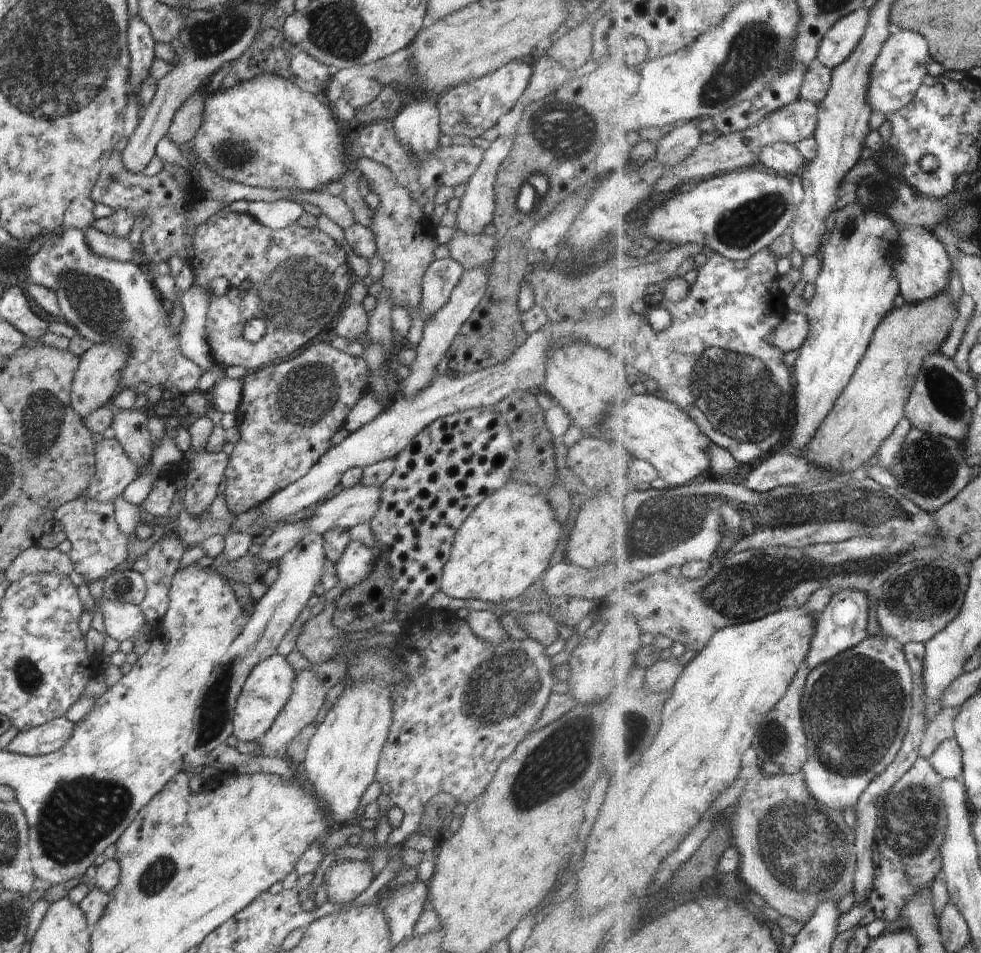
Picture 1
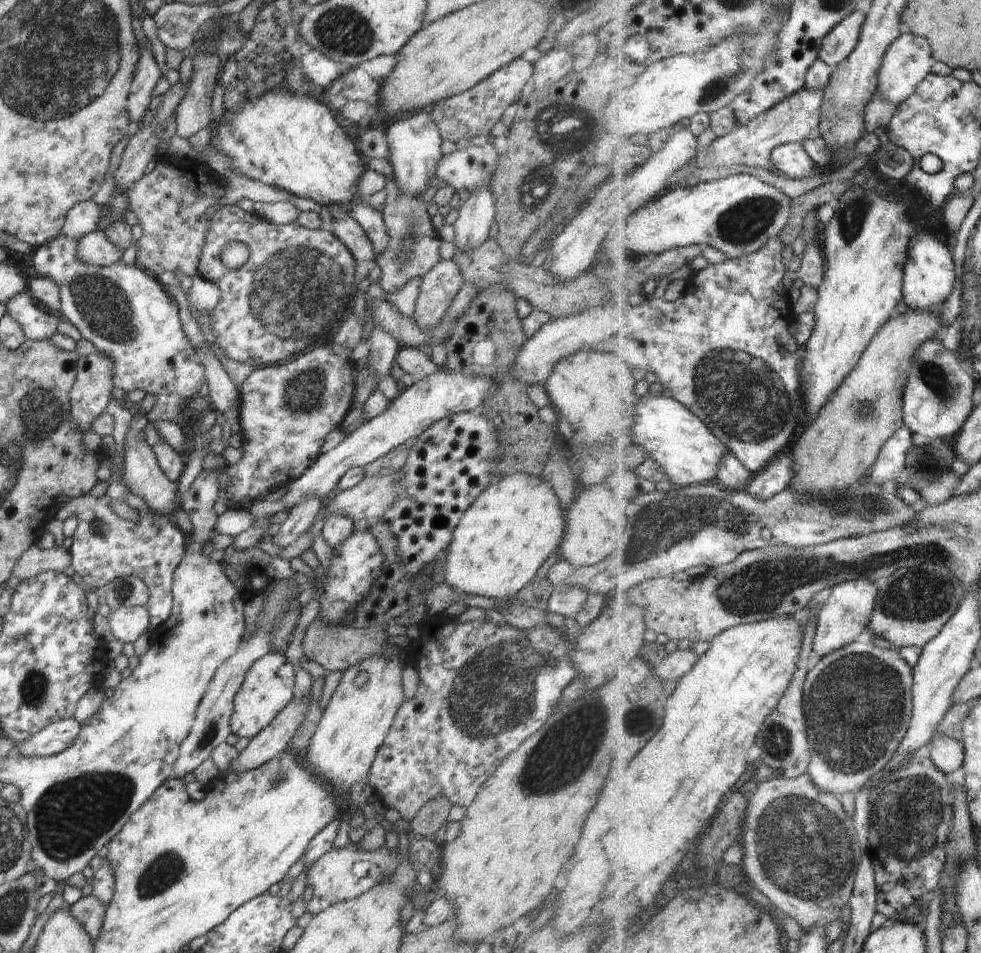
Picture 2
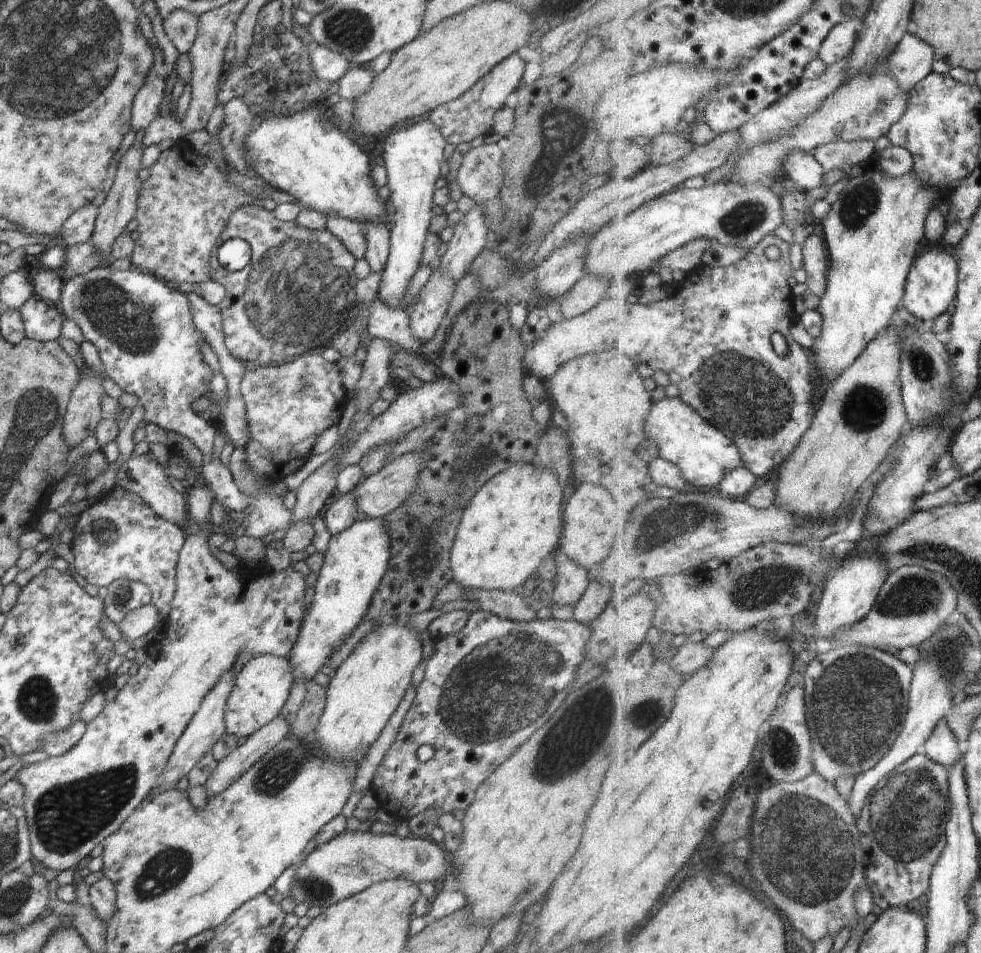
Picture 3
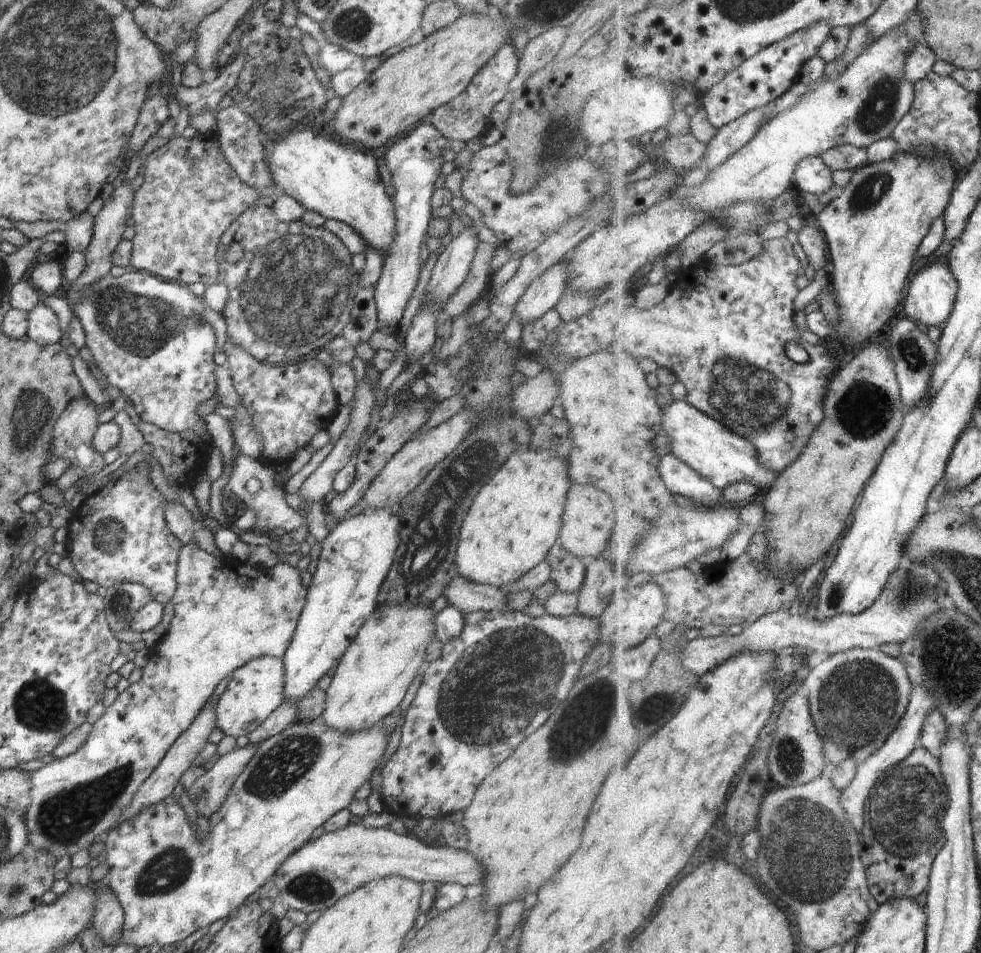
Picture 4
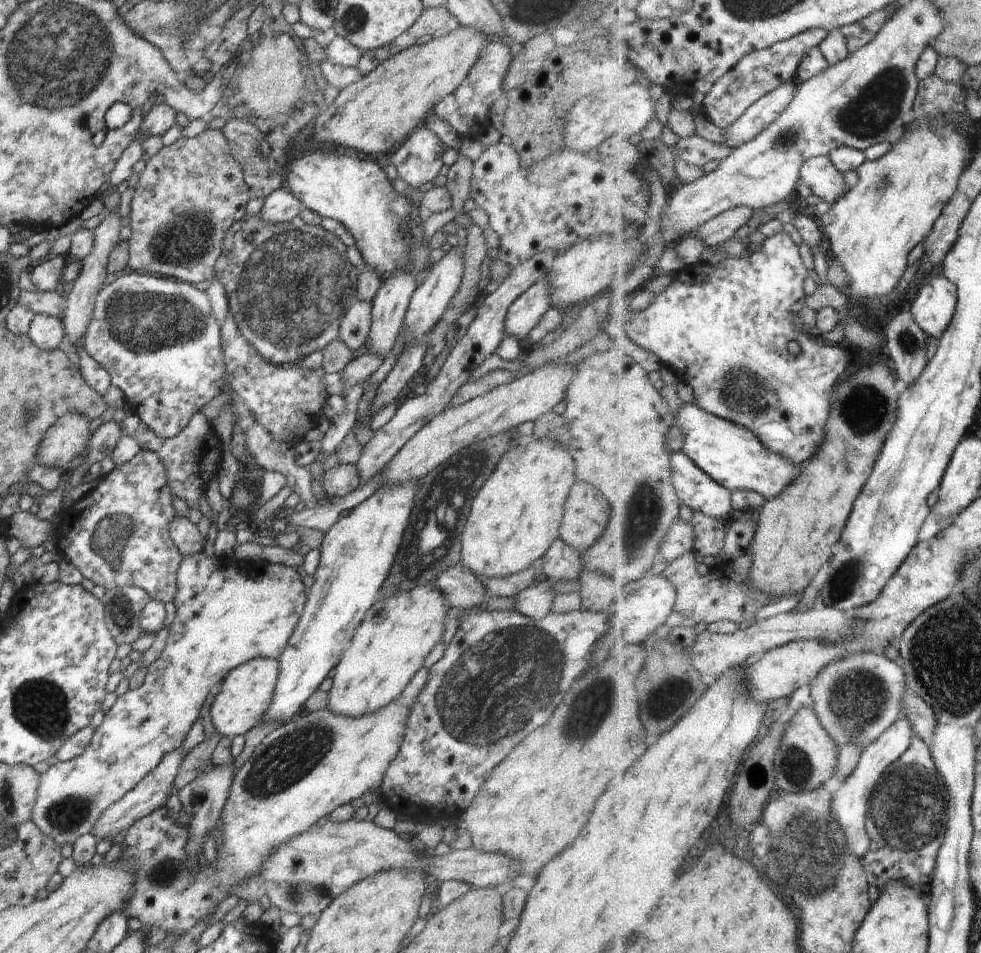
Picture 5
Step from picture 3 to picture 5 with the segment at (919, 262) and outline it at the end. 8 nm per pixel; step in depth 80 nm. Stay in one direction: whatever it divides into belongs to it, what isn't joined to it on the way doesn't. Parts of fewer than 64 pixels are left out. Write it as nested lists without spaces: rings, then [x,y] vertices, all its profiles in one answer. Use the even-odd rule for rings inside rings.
[[[942,274],[928,276],[917,290],[911,311],[929,336],[940,339],[956,316],[959,286]]]

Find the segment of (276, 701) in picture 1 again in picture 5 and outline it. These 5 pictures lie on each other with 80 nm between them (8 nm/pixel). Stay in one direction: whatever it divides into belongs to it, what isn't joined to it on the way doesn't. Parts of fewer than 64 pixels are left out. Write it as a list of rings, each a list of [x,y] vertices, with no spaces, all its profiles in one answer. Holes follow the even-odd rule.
[[[253,658],[232,669],[220,686],[220,693],[211,704],[210,718],[215,730],[230,738],[246,734],[248,730],[260,724],[261,718],[271,703],[279,675],[279,660],[271,658]]]

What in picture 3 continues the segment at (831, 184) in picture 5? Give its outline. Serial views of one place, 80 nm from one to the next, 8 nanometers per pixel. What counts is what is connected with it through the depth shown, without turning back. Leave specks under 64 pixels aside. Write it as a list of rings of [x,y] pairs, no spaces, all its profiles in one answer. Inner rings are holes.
[[[796,151],[790,153],[786,163],[788,180],[805,191],[818,190],[824,187],[826,170],[816,155]]]

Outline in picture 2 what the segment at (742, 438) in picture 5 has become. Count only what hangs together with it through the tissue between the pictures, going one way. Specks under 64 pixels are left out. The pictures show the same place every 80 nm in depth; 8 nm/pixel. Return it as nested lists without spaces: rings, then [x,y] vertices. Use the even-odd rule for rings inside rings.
[[[644,393],[638,404],[636,415],[635,442],[642,445],[650,457],[660,462],[663,469],[669,474],[670,482],[682,487],[703,485],[709,482],[718,482],[718,476],[723,462],[728,455],[734,454],[731,448],[697,415],[690,410],[683,402],[676,397],[656,397]]]

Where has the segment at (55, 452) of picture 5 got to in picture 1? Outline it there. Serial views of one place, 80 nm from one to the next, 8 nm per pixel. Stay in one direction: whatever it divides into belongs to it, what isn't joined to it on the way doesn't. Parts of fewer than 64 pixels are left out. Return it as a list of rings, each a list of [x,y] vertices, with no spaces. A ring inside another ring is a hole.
[[[113,339],[101,345],[92,345],[79,359],[72,384],[71,407],[83,420],[97,408],[111,405],[112,399],[121,390],[119,386],[120,369],[125,365],[129,353],[125,345]]]

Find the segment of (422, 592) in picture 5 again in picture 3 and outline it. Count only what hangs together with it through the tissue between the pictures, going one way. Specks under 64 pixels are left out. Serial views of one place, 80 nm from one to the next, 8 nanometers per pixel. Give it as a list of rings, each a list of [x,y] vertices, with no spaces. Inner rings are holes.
[[[399,616],[384,620],[354,645],[347,659],[337,666],[336,673],[326,688],[327,701],[320,722],[314,730],[314,737],[323,746],[327,757],[341,761],[364,760],[368,749],[376,742],[388,719],[398,708],[400,700],[404,698],[406,689],[411,684],[412,672],[422,660],[422,643],[418,633],[400,621]]]

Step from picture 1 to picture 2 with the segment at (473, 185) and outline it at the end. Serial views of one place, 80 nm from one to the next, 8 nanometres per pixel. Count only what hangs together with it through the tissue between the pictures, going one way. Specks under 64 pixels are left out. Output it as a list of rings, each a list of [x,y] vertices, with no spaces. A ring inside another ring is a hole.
[[[485,187],[473,191],[458,211],[458,218],[453,224],[455,230],[453,244],[456,252],[460,253],[461,251],[469,251],[479,247],[489,239],[488,232],[490,232],[492,224],[495,223],[495,200],[491,188]]]

